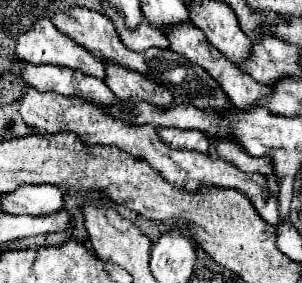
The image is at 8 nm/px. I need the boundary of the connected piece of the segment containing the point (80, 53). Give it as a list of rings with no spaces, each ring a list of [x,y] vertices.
[[[49,18],[37,20],[31,30],[23,33],[23,36],[19,36],[19,40],[17,40],[17,54],[23,60],[27,60],[29,64],[63,66],[63,68],[85,72],[87,76],[97,76],[99,80],[105,80],[105,76],[107,76],[105,74],[105,62],[101,58],[97,58],[95,54],[91,54],[89,50],[85,50],[83,46],[75,44],[75,40],[71,40],[63,32],[59,32]]]

